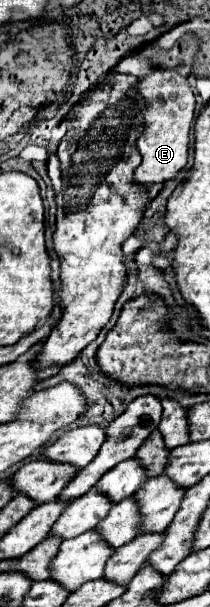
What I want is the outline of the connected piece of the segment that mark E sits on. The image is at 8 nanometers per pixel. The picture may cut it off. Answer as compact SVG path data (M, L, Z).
M154 70L148 76L138 78L136 90L146 100L144 106L144 130L136 140L136 148L142 156L140 166L134 172L134 182L146 188L154 188L156 184L164 184L186 166L188 162L188 142L190 142L190 126L194 122L194 92L184 76L174 70Z

